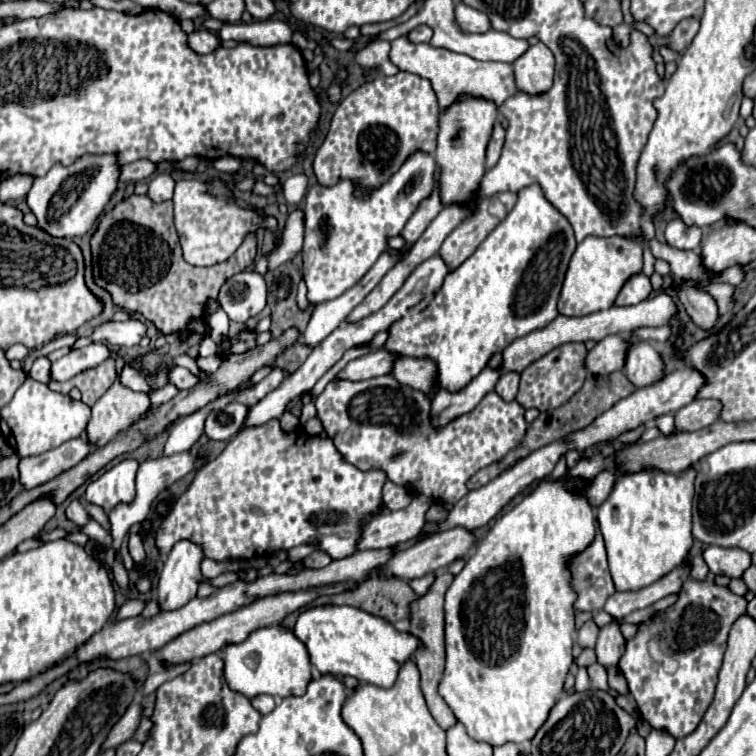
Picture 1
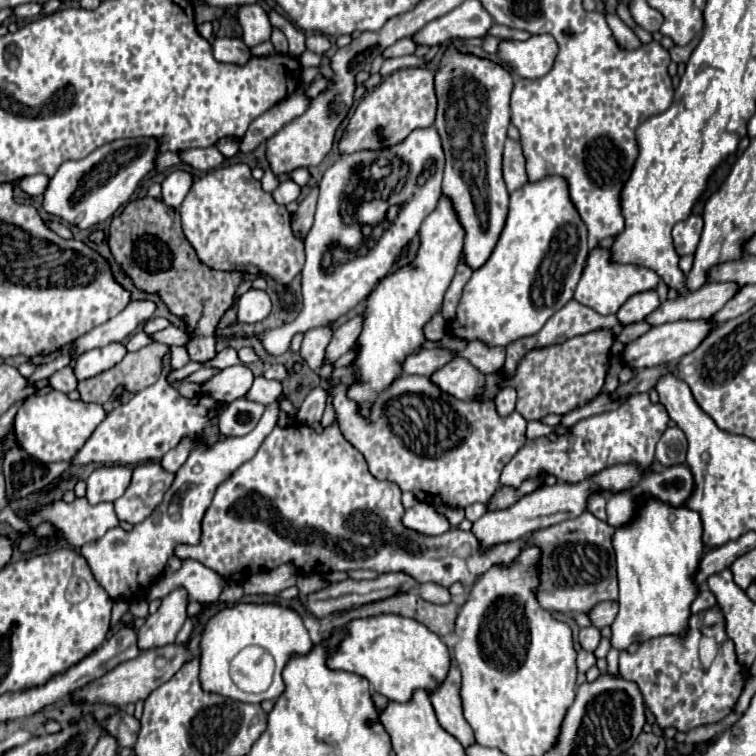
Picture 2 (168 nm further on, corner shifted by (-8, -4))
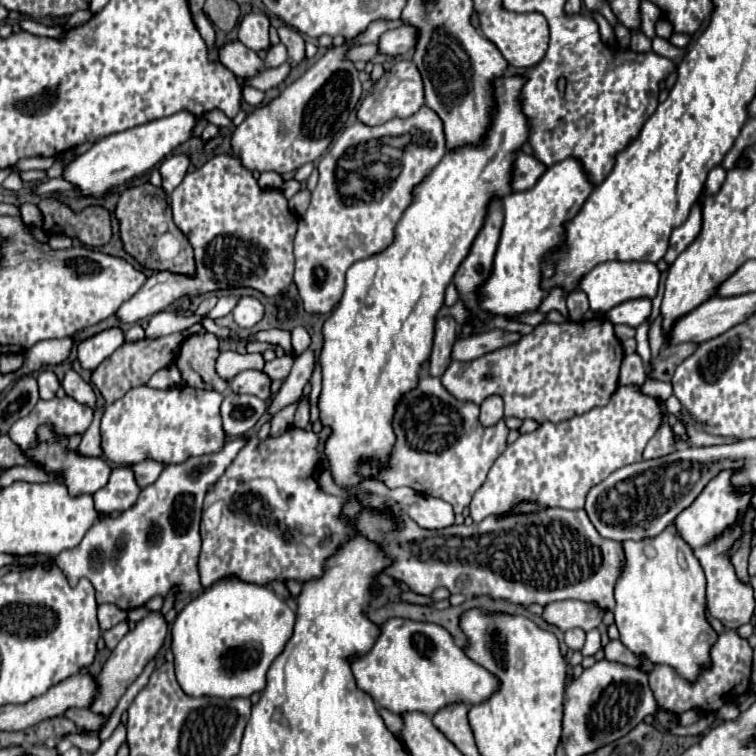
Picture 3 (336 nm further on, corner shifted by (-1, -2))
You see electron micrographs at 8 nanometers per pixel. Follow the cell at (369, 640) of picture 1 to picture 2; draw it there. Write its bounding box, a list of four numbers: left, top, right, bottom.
[328,614,452,702]

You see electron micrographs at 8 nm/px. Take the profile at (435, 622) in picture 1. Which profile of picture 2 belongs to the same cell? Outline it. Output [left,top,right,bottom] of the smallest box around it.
[430,662,476,748]

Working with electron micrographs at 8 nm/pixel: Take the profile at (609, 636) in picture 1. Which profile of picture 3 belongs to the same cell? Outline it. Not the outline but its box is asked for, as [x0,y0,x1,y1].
[615,524,717,680]

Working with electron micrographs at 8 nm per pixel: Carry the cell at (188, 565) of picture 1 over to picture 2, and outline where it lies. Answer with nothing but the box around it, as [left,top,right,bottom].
[138,588,186,652]

